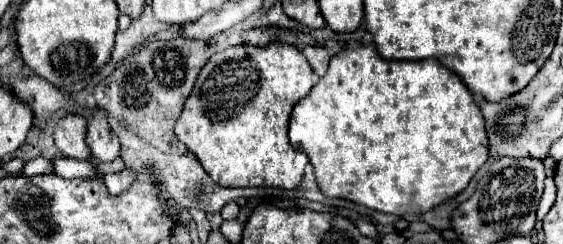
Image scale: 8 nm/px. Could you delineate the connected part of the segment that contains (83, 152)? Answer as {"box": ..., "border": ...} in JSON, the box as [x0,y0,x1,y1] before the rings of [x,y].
{"box":[53,114,91,160],"border":[[[67,114],[55,122],[53,142],[63,156],[87,160],[91,158],[91,152],[85,144],[85,130],[87,130],[87,122],[81,114]]]}

